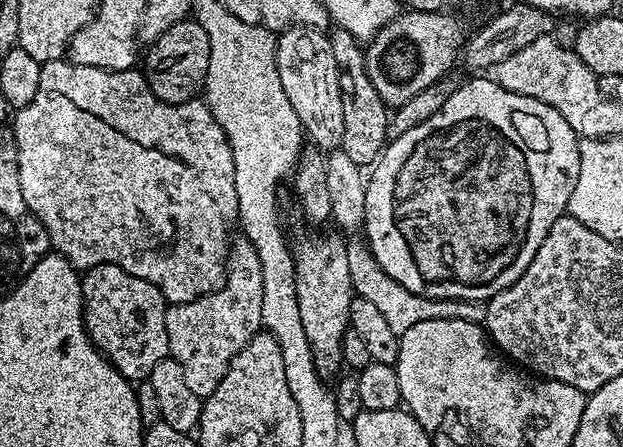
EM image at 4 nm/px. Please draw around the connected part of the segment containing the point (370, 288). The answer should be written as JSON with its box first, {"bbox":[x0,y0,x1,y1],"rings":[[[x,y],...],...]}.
{"bbox":[347,241,481,335],"rings":[[[348,241],[347,251],[349,252],[349,276],[352,291],[358,297],[370,300],[380,310],[381,316],[385,316],[389,328],[393,328],[393,332],[397,335],[409,332],[409,328],[413,328],[413,324],[421,324],[421,320],[445,320],[456,316],[475,316],[478,310],[480,313],[481,306],[478,302],[452,302],[449,298],[426,298],[397,284],[397,280],[390,278],[379,267],[375,257],[371,255],[371,248],[366,241]]]}

